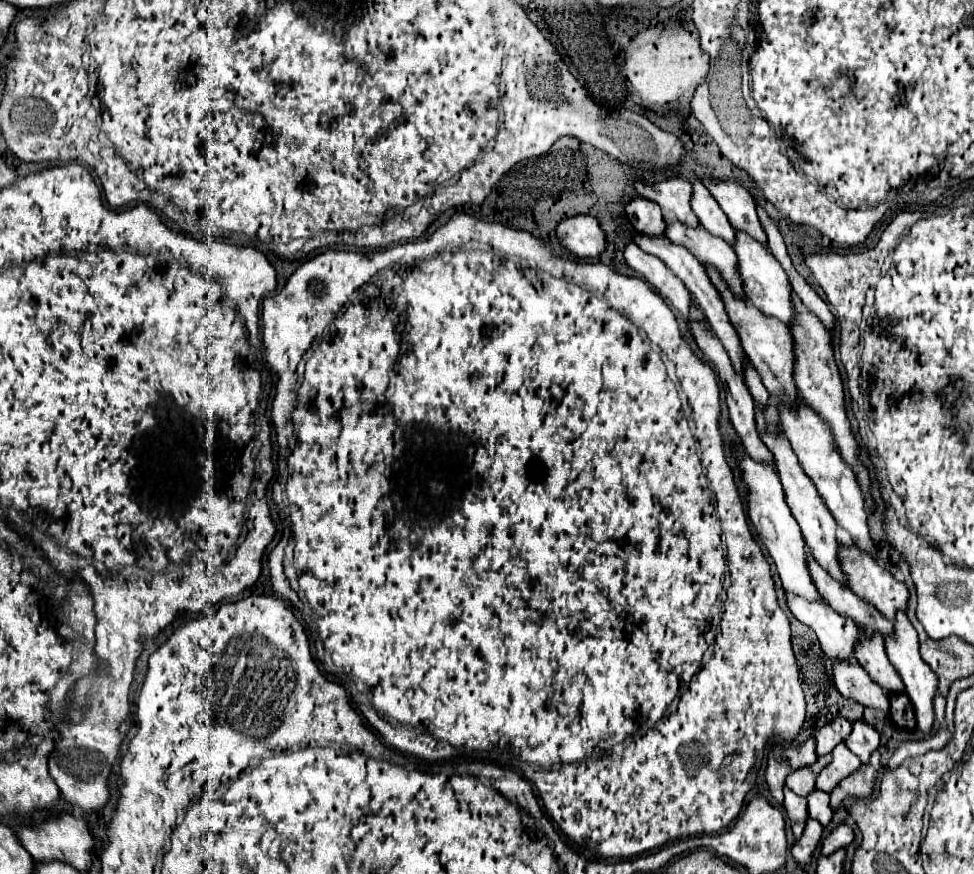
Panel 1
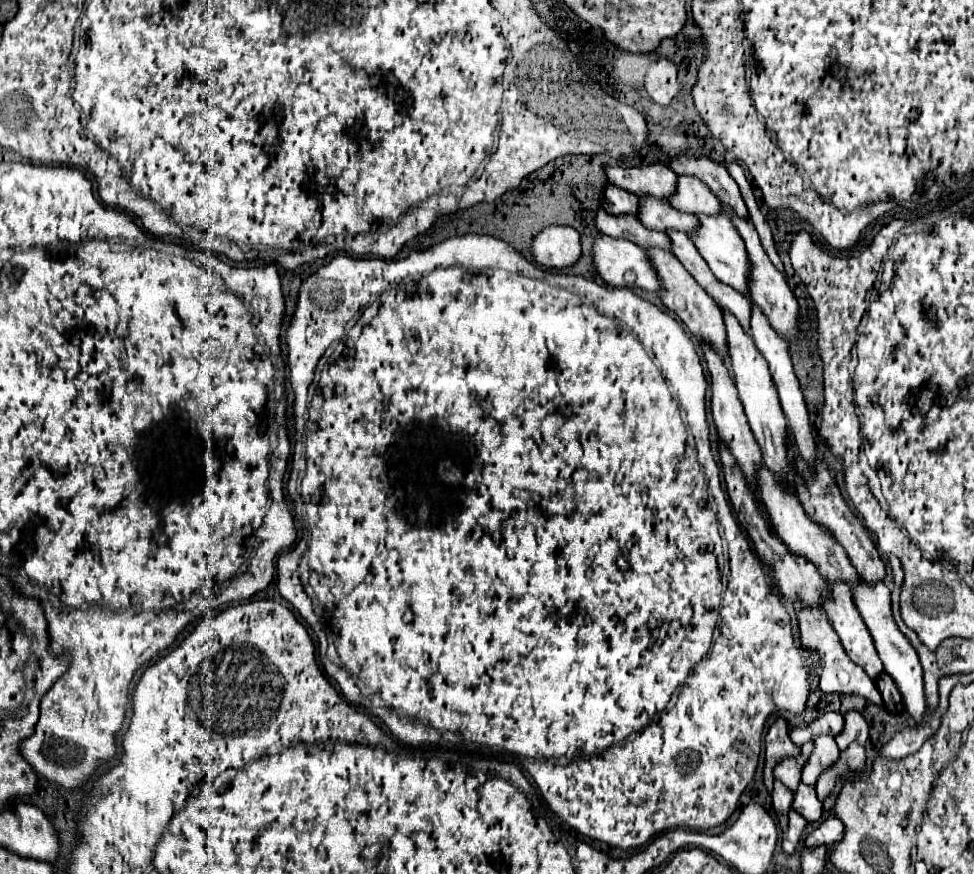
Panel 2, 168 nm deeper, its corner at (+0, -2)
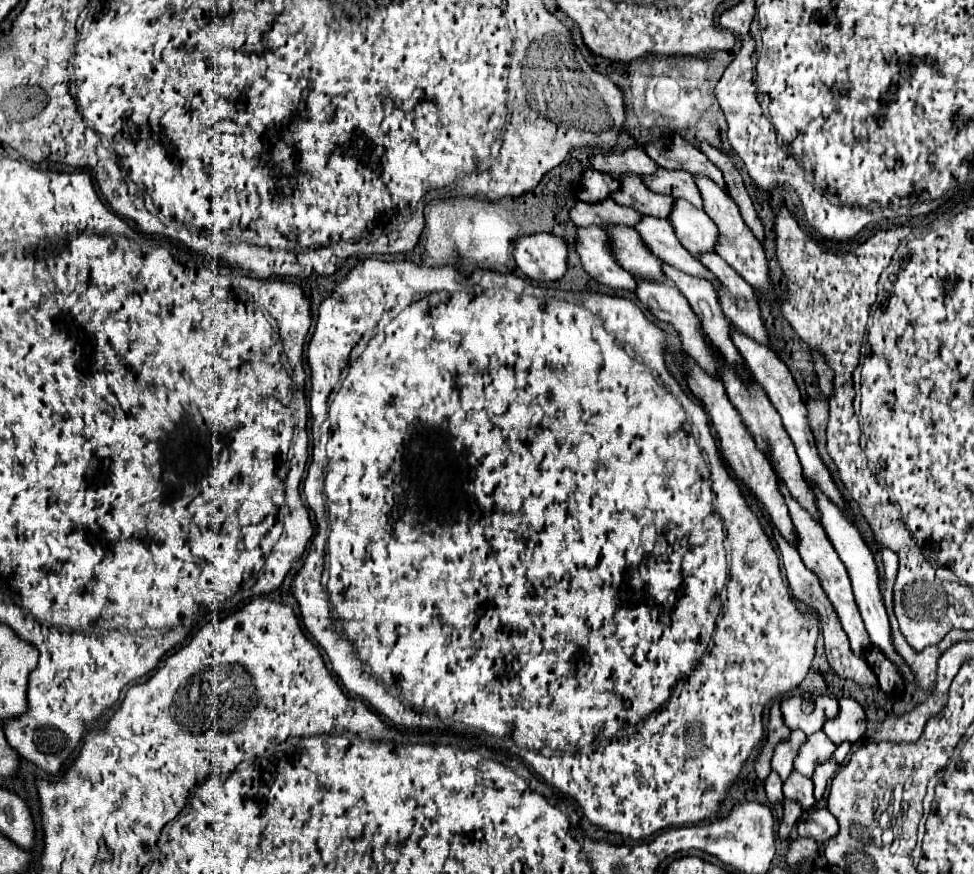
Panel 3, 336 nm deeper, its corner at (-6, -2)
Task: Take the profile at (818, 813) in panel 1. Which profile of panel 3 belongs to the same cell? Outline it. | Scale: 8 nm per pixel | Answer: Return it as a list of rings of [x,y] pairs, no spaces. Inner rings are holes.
[[[792,770],[788,780],[782,786],[784,796],[790,800],[798,800],[802,804],[802,810],[810,810],[814,806],[814,792],[812,792],[812,780],[802,776],[800,772]]]

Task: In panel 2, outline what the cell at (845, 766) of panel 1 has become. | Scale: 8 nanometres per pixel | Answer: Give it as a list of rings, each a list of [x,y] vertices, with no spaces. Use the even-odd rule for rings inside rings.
[[[818,736],[818,740],[814,742],[814,752],[810,756],[810,760],[806,762],[806,768],[802,770],[802,782],[814,786],[816,780],[820,778],[820,774],[824,770],[828,770],[834,760],[840,758],[840,750],[836,746],[836,740],[830,736]]]

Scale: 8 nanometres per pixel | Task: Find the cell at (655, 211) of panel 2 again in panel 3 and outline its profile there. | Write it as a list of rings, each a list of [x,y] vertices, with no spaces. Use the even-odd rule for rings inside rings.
[[[624,174],[618,176],[620,188],[610,194],[610,198],[622,206],[630,206],[640,214],[668,218],[668,208],[672,208],[672,198],[664,194],[656,194],[644,186],[640,176]]]

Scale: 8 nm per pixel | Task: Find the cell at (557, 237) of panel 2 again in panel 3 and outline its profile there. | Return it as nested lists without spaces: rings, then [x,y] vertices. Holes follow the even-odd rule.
[[[532,234],[516,238],[514,260],[518,268],[536,282],[560,280],[566,272],[568,246],[554,234]]]

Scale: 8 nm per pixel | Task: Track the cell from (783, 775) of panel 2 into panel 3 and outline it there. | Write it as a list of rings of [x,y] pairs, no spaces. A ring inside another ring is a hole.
[[[792,730],[790,738],[776,746],[774,756],[772,756],[772,770],[778,772],[782,780],[786,780],[790,776],[790,772],[794,770],[794,758],[796,758],[800,744],[804,744],[804,736],[806,734],[800,730]]]

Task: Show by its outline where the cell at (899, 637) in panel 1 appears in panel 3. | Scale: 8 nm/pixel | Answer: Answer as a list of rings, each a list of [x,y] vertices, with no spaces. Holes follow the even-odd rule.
[[[812,486],[812,494],[814,494],[814,500],[816,500],[816,508],[820,512],[820,524],[828,536],[828,540],[832,542],[832,546],[836,548],[840,560],[844,562],[844,566],[848,568],[848,576],[850,576],[850,582],[852,582],[852,588],[854,588],[854,596],[856,596],[856,604],[860,608],[860,614],[862,614],[862,620],[866,624],[866,632],[872,640],[872,644],[876,644],[884,656],[888,656],[894,664],[900,664],[900,670],[904,672],[904,678],[908,682],[916,682],[910,668],[900,660],[900,656],[896,656],[896,652],[892,652],[892,642],[890,642],[890,622],[888,622],[888,616],[886,616],[886,608],[884,608],[884,602],[882,602],[882,594],[880,594],[880,588],[878,588],[878,570],[876,570],[876,564],[874,564],[874,558],[872,558],[872,552],[870,548],[864,544],[864,540],[860,538],[858,530],[850,524],[850,520],[844,516],[844,512],[826,496],[822,494],[818,488]]]

